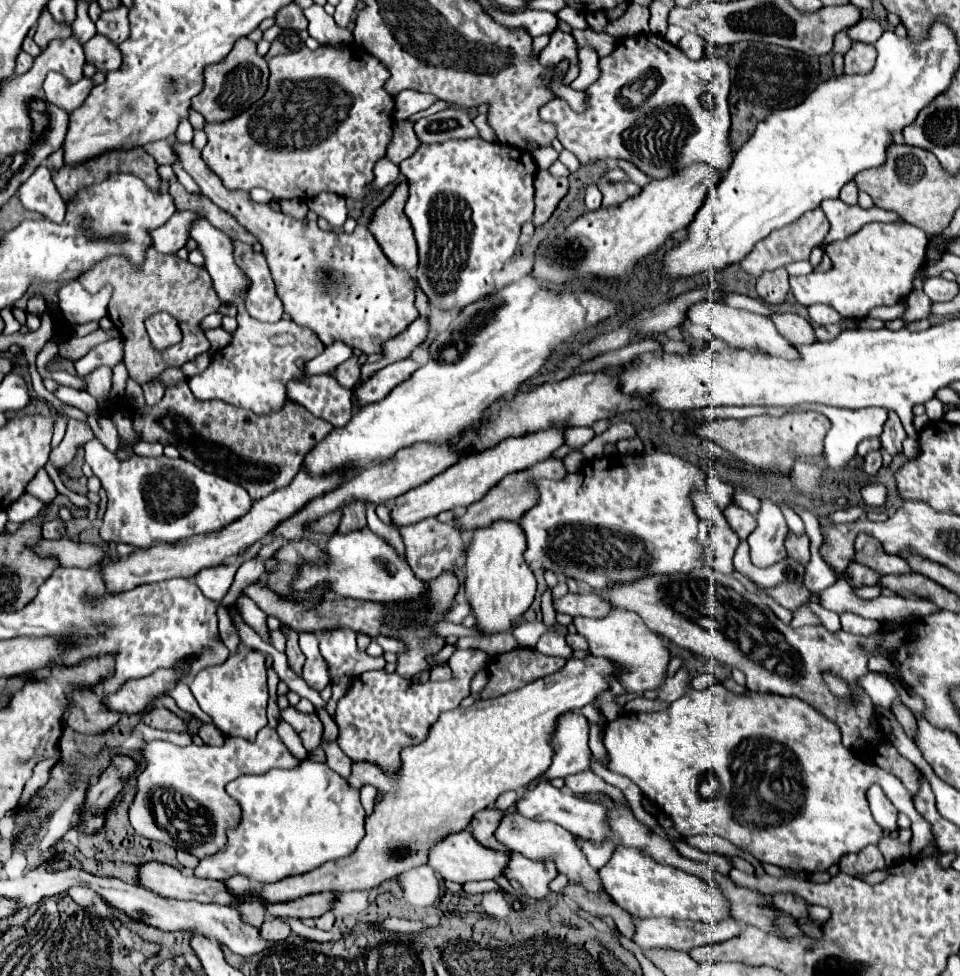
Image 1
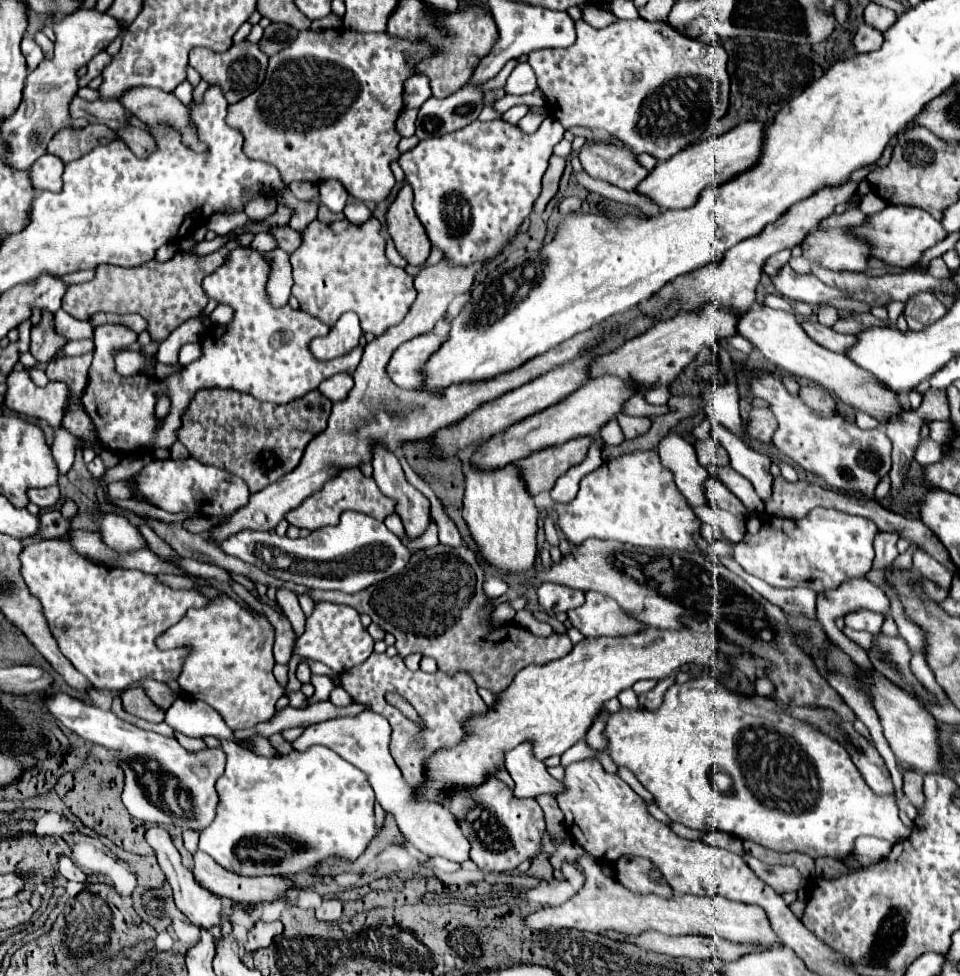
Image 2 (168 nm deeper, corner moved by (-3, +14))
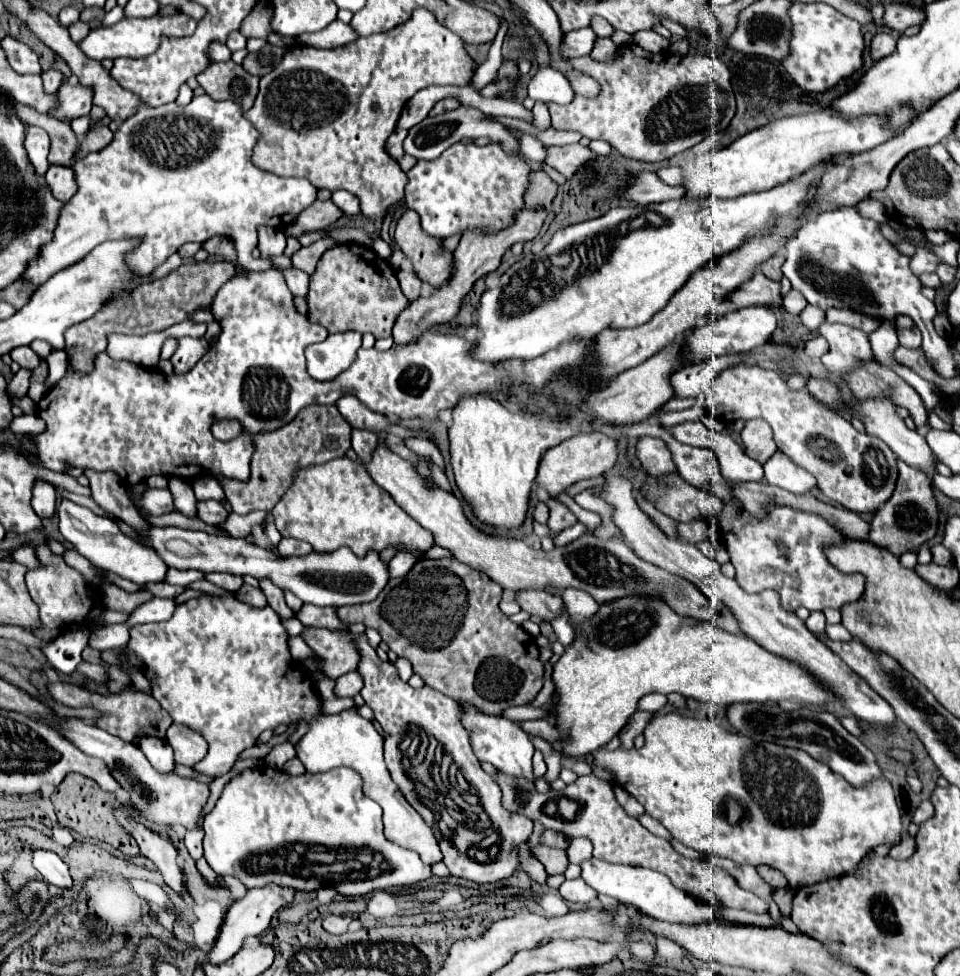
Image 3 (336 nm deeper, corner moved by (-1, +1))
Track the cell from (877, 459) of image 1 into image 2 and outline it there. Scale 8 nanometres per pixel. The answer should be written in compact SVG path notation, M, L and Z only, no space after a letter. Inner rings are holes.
M755 374L749 386L755 398L769 402L769 408L777 418L779 428L773 436L777 450L789 456L795 464L803 466L803 470L823 478L829 486L843 492L859 492L867 500L875 500L877 484L891 470L891 440L883 428L861 430L857 424L845 420L841 412L821 418L813 414L813 410L803 404L799 396L791 396L783 382L771 374Z

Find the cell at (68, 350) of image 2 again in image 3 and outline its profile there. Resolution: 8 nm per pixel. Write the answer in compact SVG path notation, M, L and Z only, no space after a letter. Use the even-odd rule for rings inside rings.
M51 351L45 361L49 363L49 377L47 377L45 385L53 387L67 371L67 355L65 355L65 351Z

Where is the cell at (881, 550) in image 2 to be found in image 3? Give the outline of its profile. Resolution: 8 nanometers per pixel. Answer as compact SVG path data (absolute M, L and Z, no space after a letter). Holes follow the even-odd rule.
M901 459L897 461L897 467L899 467L899 479L895 493L887 503L883 503L877 509L869 531L869 541L891 551L893 555L901 555L905 551L917 551L923 543L935 537L939 525L939 513L933 499L931 479L923 471L907 467L907 463L903 463Z

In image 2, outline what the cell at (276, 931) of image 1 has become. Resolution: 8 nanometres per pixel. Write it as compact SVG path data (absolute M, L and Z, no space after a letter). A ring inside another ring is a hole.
M277 920L277 922L271 922L271 924L265 924L265 922L257 922L251 930L249 930L249 936L243 944L243 950L245 952L255 952L255 950L261 950L261 948L267 948L271 946L271 942L275 940L275 936L279 936L283 932L283 924Z

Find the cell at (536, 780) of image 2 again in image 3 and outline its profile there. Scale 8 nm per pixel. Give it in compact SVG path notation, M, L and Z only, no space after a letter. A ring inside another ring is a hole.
M463 705L461 707L465 709L465 715L463 715L463 723L465 727L469 729L471 733L471 745L473 745L473 751L475 755L481 759L481 761L489 761L493 763L499 771L511 775L511 777L525 777L525 779L531 779L535 781L535 775L533 775L533 765L531 765L531 757L533 757L533 743L529 739L529 735L517 727L515 723L503 719L503 717L495 717L495 715L483 715L479 713L475 707L471 705Z

